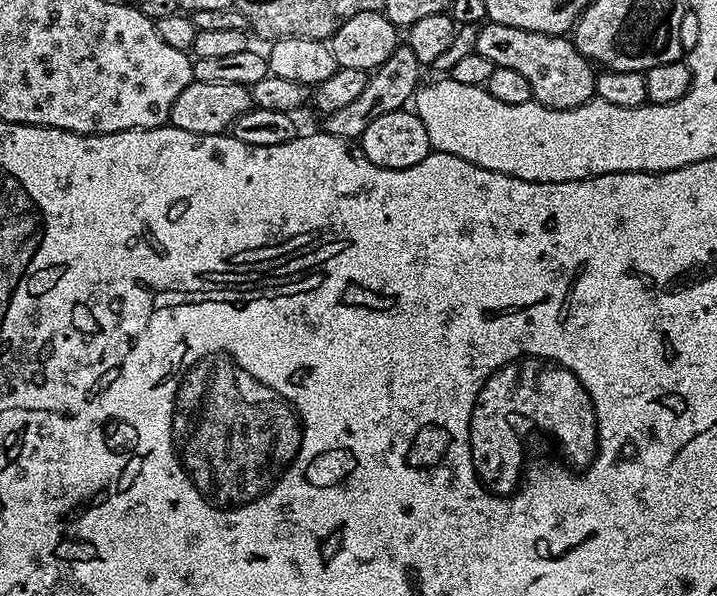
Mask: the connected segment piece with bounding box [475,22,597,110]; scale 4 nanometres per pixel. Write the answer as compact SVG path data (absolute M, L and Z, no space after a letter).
M488 22L477 31L475 52L490 58L495 67L523 74L526 82L530 82L533 101L547 108L570 110L596 96L597 69L577 50L571 39L564 36L547 36Z

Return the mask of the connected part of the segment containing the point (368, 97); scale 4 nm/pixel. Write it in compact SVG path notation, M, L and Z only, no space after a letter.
M406 44L397 45L397 48L382 64L373 69L369 75L366 89L358 94L358 98L339 110L327 113L323 117L323 124L320 124L321 131L330 133L334 137L342 137L343 140L353 141L359 139L366 127L382 114L401 111L413 99L416 89L419 87L420 72L422 66L414 57L414 52Z

